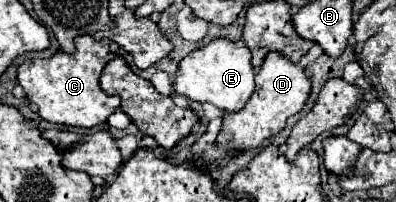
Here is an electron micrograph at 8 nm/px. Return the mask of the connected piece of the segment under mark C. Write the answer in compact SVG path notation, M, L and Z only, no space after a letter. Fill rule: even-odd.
M84 34L74 40L74 46L74 54L60 50L50 58L22 62L18 66L18 84L24 88L28 100L38 108L40 118L64 126L92 128L100 122L106 122L106 118L120 106L120 98L102 92L98 84L102 68L108 62L110 42L106 38L94 40L92 36Z

